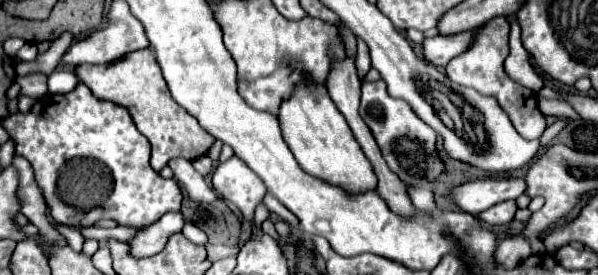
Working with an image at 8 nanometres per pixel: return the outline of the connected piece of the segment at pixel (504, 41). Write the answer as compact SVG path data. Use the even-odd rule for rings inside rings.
M504 16L492 18L490 22L482 24L482 28L478 28L478 38L474 38L474 46L470 46L466 54L460 54L458 58L452 58L448 62L446 76L452 82L458 82L460 86L468 86L478 90L480 94L494 96L500 108L512 120L516 132L526 140L536 140L546 130L546 120L544 120L544 114L538 110L536 94L530 88L524 88L522 84L514 82L504 72L504 58L508 56L508 32L510 32L510 24Z

